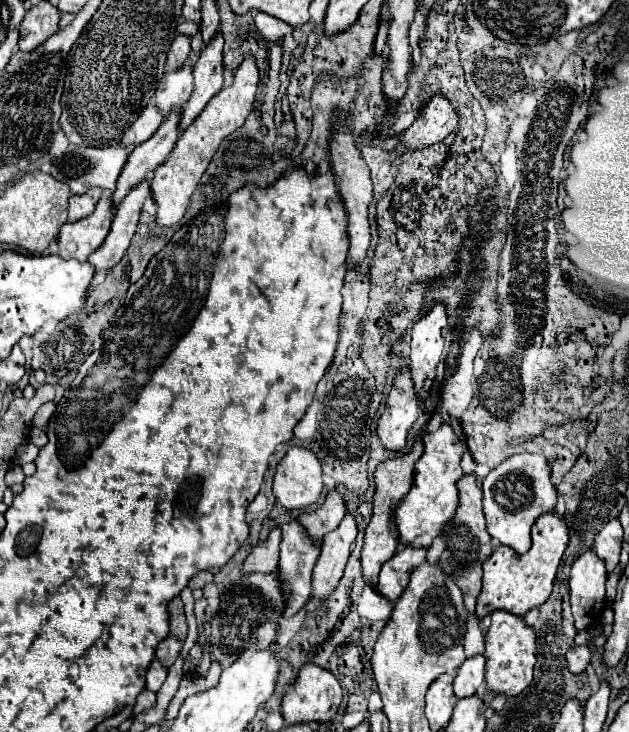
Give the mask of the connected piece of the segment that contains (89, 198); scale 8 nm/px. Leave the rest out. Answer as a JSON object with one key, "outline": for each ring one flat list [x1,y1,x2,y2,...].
{"outline":[[89,189,83,195,71,195,71,199,69,199,69,221,73,223,73,221,87,217,95,209,99,197,101,197,101,189]]}

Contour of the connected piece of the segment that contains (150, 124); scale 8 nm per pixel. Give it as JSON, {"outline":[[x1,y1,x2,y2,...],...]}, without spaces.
{"outline":[[149,103,137,117,135,125,131,125,131,129,123,135,121,145,139,145,147,141,159,129,161,123,163,123,163,113,157,109,157,105]]}

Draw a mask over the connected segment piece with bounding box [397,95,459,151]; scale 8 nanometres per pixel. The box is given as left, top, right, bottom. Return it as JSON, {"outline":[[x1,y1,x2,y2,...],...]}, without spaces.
{"outline":[[437,95,425,105,415,123,401,133,397,149,417,151,433,143,439,143,457,127,457,121,459,115,451,107,451,103,445,97]]}

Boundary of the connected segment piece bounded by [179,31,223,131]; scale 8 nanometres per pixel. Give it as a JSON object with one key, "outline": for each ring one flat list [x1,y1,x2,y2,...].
{"outline":[[217,31,213,41,205,45,203,53,193,63,193,77,195,77,195,91,183,107,179,131,185,131,185,127,191,125,193,119,205,109,207,101,215,93,219,93,223,87,223,37,221,37,221,31]]}

